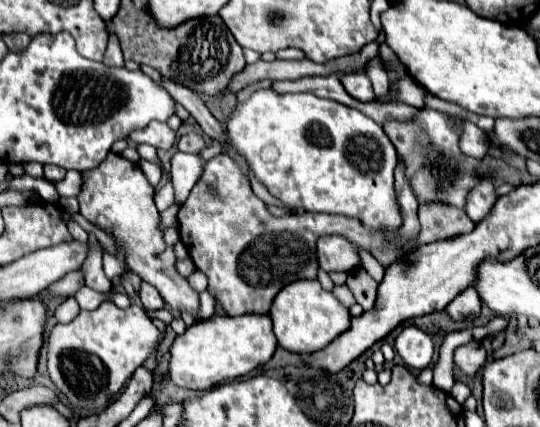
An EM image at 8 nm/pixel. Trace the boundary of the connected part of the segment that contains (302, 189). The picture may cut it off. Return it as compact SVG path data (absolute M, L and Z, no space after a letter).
M271 89L255 91L243 105L237 105L227 123L231 145L245 157L257 179L273 197L291 209L357 217L373 231L395 231L401 225L399 205L393 191L393 171L397 165L395 147L371 117L347 105L319 99L311 93L279 95Z

